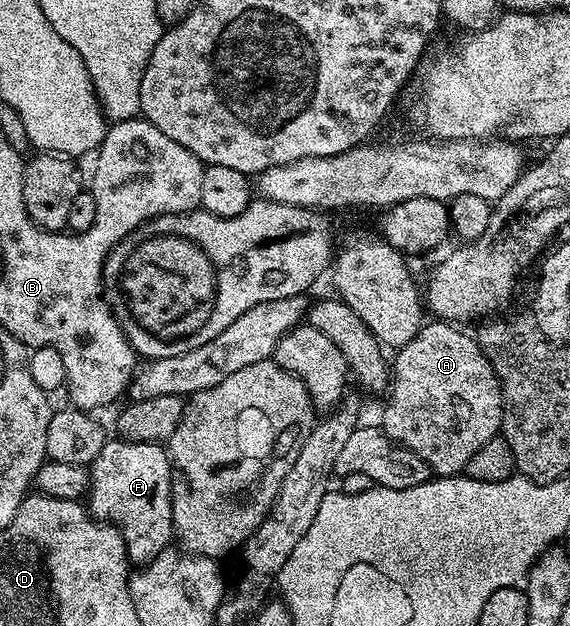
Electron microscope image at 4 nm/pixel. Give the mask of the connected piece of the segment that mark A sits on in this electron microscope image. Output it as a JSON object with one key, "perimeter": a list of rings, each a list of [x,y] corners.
{"perimeter":[[[442,320],[428,321],[417,332],[417,336],[413,340],[409,340],[409,344],[398,347],[394,351],[395,362],[390,367],[390,385],[385,391],[387,403],[383,406],[383,422],[381,421],[381,429],[384,434],[393,442],[398,442],[399,445],[411,450],[417,456],[421,456],[421,460],[425,460],[425,464],[436,475],[439,476],[459,476],[466,471],[467,461],[473,457],[473,452],[477,452],[477,448],[481,448],[489,440],[493,440],[501,430],[503,425],[503,393],[499,387],[497,376],[493,372],[493,368],[489,364],[489,360],[483,354],[483,349],[479,347],[478,342],[470,333],[462,334],[458,325]]]}

